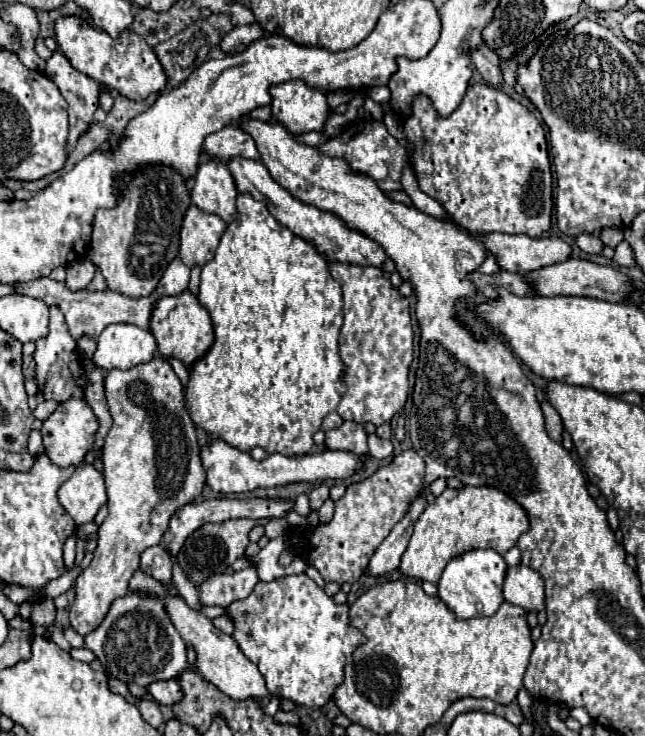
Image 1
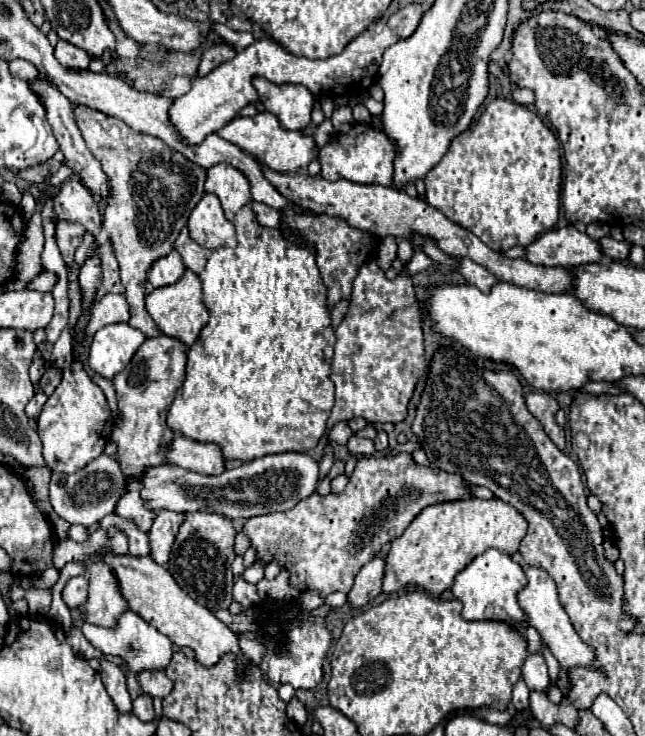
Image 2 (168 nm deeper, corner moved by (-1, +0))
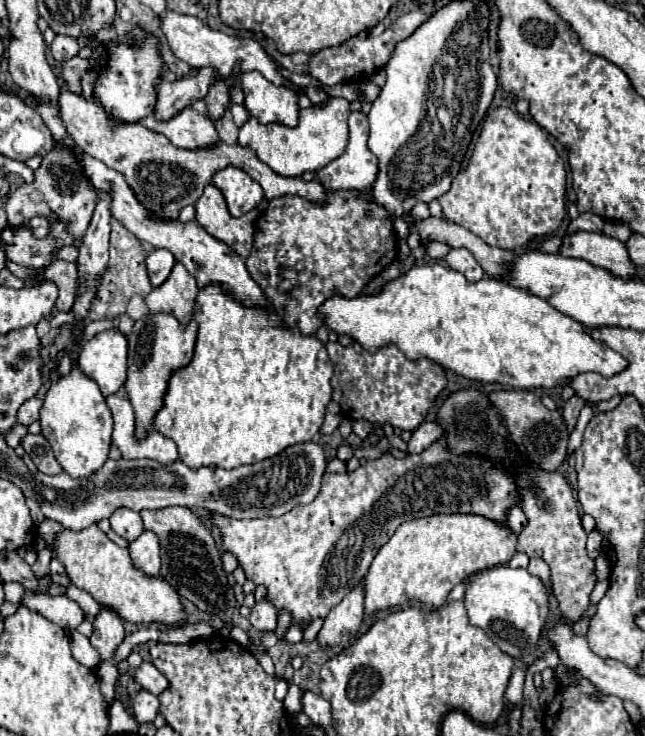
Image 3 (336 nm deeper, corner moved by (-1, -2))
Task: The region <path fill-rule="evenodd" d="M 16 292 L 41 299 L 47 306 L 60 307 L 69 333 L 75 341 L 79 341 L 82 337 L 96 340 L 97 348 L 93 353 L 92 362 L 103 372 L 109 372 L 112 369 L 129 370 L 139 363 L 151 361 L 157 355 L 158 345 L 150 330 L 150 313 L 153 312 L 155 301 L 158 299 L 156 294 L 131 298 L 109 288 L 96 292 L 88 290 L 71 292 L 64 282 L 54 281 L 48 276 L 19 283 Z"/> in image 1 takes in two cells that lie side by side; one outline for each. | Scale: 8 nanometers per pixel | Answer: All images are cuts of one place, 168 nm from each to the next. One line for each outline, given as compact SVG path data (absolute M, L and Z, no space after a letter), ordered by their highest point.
M48 276L19 283L16 292L41 299L47 306L57 305L60 307L61 312L64 313L69 333L75 341L79 341L82 337L97 340L105 327L114 323L131 324L140 329L150 330L150 313L153 312L155 301L158 299L156 294L149 295L149 297L131 298L109 288L96 292L88 290L71 292L66 288L64 282L54 281Z
M107 325L96 340L93 363L103 372L112 369L129 370L156 357L158 345L153 333L135 325Z

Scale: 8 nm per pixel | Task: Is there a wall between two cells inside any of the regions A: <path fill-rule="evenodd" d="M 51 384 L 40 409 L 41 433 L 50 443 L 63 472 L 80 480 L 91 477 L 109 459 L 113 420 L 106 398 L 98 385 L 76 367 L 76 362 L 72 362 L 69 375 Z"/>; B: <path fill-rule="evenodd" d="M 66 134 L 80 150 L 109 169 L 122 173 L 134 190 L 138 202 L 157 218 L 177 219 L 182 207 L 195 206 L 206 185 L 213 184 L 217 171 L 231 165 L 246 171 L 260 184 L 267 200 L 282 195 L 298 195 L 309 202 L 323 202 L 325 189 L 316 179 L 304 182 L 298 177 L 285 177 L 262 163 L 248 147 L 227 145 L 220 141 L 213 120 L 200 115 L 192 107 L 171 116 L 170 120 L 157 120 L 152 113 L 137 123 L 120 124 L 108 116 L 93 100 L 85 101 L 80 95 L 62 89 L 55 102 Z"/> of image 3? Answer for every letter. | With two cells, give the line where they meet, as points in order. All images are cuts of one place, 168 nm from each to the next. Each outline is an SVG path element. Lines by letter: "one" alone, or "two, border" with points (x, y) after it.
A: one
B: two, border (138, 122), (151, 130), (161, 132), (182, 149), (199, 149), (219, 141)

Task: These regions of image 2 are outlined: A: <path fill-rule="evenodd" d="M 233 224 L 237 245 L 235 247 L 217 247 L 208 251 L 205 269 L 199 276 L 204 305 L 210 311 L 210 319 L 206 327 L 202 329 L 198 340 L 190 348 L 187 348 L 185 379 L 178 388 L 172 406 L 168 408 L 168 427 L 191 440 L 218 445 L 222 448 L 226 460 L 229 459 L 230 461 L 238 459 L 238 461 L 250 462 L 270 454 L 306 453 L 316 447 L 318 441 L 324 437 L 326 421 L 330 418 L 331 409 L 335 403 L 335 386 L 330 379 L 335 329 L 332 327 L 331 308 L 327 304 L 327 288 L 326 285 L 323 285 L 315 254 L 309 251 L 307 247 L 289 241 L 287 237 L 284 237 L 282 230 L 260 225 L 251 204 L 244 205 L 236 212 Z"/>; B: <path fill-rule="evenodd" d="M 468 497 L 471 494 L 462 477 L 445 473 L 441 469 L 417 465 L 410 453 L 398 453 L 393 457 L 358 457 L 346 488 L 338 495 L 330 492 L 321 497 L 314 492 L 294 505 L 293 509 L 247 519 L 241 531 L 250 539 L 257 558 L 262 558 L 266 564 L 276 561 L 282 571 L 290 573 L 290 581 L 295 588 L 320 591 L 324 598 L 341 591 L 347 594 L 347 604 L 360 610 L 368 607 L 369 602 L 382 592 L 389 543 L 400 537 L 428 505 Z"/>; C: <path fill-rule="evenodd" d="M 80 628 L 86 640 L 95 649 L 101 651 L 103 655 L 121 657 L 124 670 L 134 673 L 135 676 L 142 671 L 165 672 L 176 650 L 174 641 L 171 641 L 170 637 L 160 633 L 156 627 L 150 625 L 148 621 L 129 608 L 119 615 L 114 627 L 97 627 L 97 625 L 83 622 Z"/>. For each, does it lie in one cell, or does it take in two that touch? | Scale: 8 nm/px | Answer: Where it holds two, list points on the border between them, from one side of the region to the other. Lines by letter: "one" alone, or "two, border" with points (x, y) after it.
A: one
B: two, border (385, 549), (381, 549), (356, 573), (347, 594)
C: one

